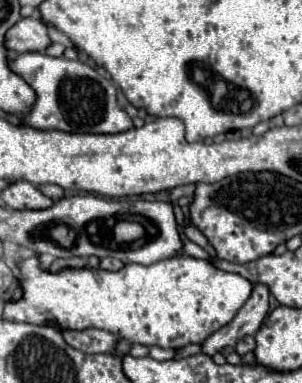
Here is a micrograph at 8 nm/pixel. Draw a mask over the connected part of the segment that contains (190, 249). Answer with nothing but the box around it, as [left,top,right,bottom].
[181,231,209,259]

